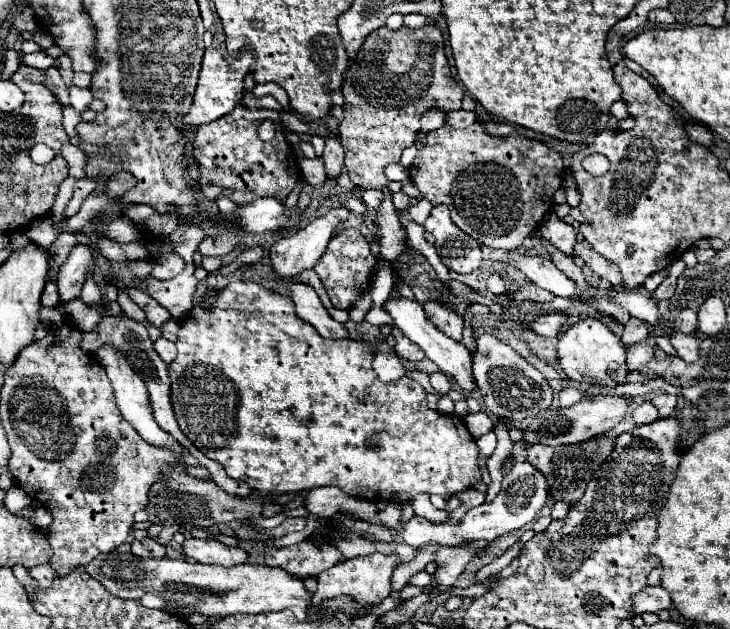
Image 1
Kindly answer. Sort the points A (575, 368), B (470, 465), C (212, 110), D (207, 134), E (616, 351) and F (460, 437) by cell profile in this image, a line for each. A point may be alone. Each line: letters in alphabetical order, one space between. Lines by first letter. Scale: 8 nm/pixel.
A E
B F
C
D

